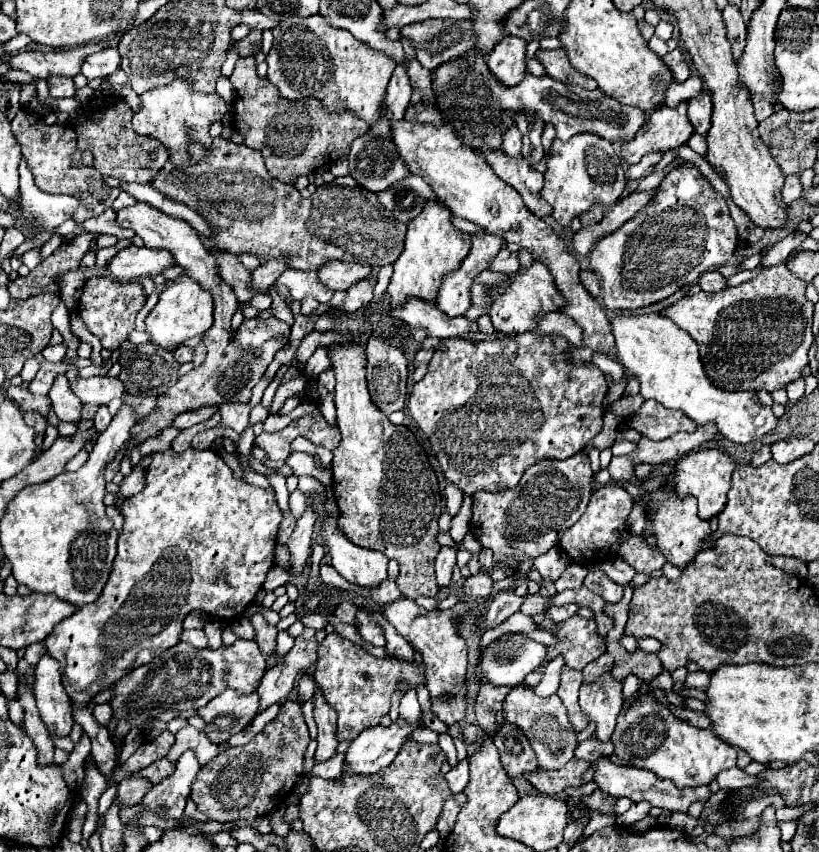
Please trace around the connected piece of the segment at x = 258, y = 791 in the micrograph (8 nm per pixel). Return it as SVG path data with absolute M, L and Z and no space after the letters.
M285 700L281 714L269 722L251 742L245 746L235 746L223 750L213 758L201 774L197 774L189 798L197 808L211 820L253 820L267 816L277 810L293 792L297 780L301 778L303 756L309 744L307 724L301 712L301 704L295 700Z

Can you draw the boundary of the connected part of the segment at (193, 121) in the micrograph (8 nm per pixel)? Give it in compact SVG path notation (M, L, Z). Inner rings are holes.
M173 80L167 86L159 86L155 90L141 94L139 98L141 98L143 108L139 114L133 116L135 134L159 140L167 148L169 160L173 162L175 168L183 168L183 166L191 164L191 158L189 158L191 142L195 142L207 150L211 148L209 128L213 122L223 120L223 116L227 114L227 104L217 94L193 92L189 80Z

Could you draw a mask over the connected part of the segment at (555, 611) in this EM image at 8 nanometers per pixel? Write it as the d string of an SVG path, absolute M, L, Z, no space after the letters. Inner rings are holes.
M565 604L565 606L551 606L547 612L551 614L553 622L559 624L559 622L565 622L565 620L569 620L571 616L575 616L577 610L579 610L579 604Z

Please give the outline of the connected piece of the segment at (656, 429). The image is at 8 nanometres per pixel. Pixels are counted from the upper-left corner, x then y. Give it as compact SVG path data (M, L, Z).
M645 400L643 406L623 422L623 426L637 430L641 436L655 442L665 440L675 432L697 430L697 424L691 418L685 418L685 414L677 410L669 410L653 400Z

